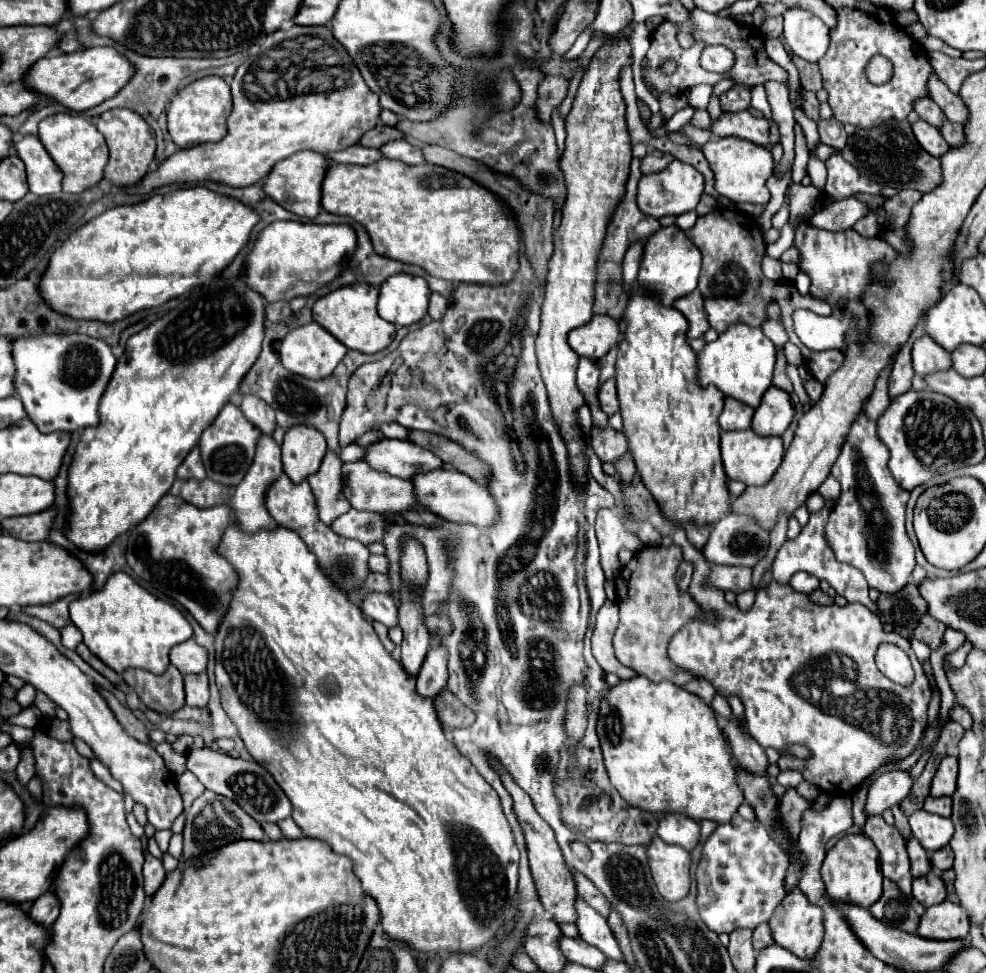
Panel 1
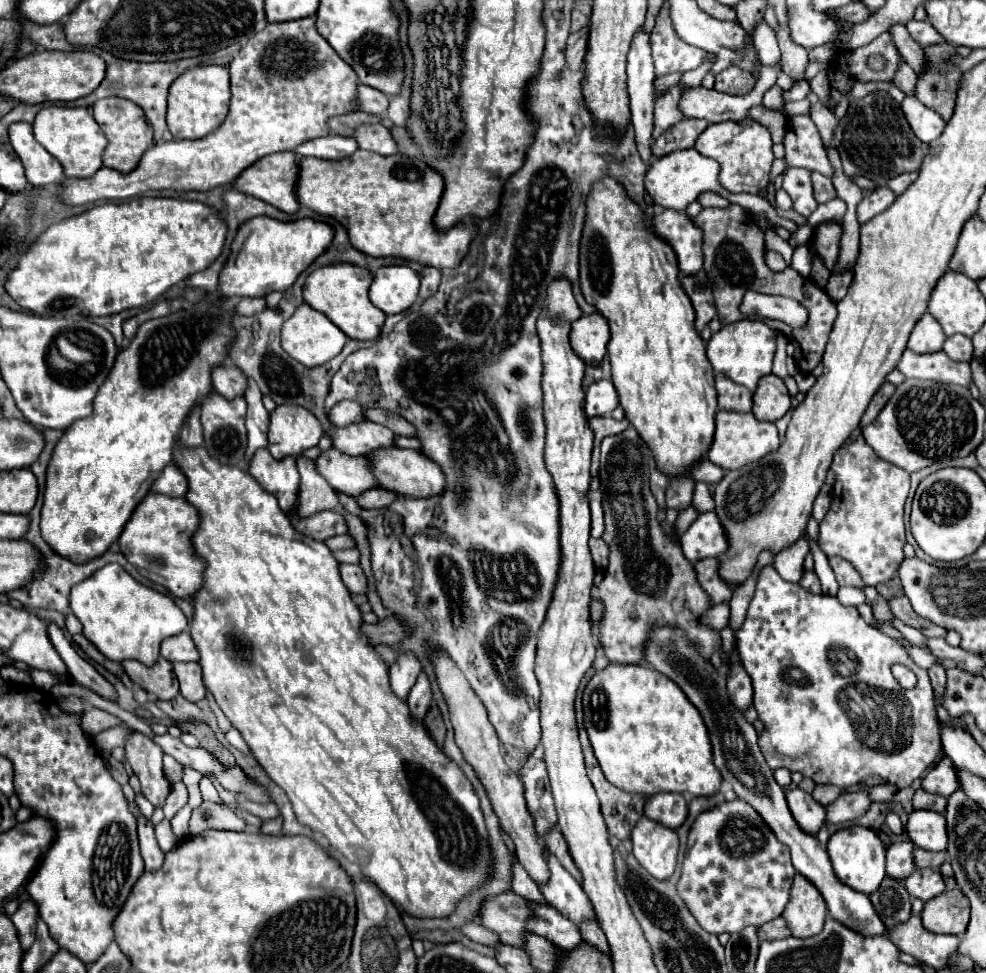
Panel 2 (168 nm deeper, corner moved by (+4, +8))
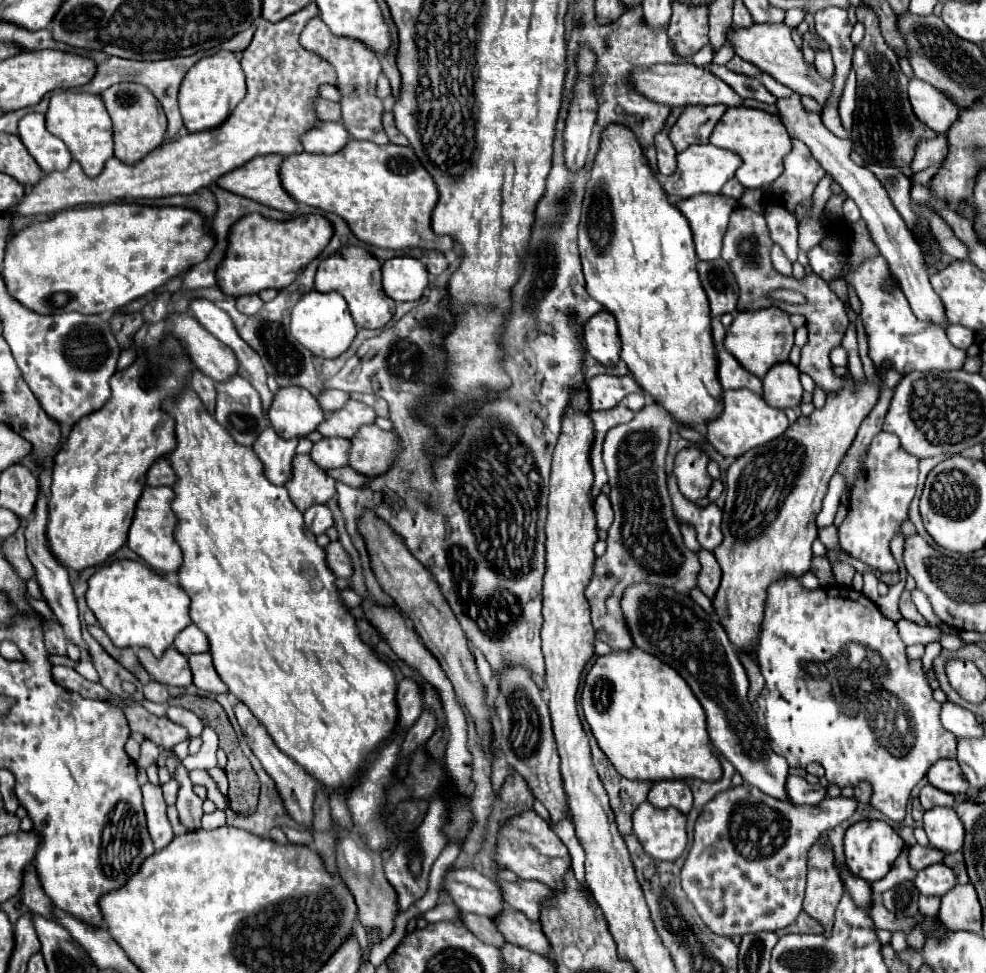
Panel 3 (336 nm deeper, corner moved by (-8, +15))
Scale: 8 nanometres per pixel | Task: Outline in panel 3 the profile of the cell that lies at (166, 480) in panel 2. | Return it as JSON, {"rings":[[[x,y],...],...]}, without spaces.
{"rings":[[[160,457],[154,461],[154,465],[150,465],[148,475],[146,475],[146,485],[154,485],[154,487],[168,485],[170,487],[174,485],[174,481],[176,481],[176,475],[172,473],[172,467],[166,457]]]}

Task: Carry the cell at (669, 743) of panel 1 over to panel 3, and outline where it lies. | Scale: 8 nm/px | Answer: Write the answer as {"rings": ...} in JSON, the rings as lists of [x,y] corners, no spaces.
{"rings":[[[632,647],[632,649],[626,649],[626,651],[610,651],[608,655],[600,655],[596,657],[592,669],[588,671],[586,675],[586,681],[584,681],[584,689],[582,689],[582,711],[584,711],[584,717],[592,729],[592,735],[596,737],[600,749],[604,749],[604,755],[612,761],[614,769],[622,775],[622,777],[628,777],[628,779],[638,779],[638,781],[662,781],[662,779],[686,779],[686,777],[694,777],[694,779],[702,779],[702,781],[716,781],[720,779],[722,775],[722,767],[716,759],[716,755],[712,753],[712,745],[710,745],[710,737],[708,737],[708,731],[706,731],[706,717],[704,717],[704,709],[702,705],[698,703],[698,699],[694,697],[694,693],[690,691],[688,683],[668,665],[664,665],[658,657],[650,655],[650,653],[644,653],[642,649],[638,647]]]}

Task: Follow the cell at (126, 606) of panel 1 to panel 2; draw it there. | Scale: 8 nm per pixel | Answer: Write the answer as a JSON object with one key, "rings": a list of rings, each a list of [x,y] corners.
{"rings":[[[108,564],[100,570],[96,570],[88,580],[82,584],[76,584],[70,592],[70,610],[74,616],[82,622],[84,630],[82,634],[108,658],[114,662],[122,660],[138,660],[146,666],[154,664],[160,658],[160,642],[168,636],[176,636],[188,628],[188,620],[182,614],[182,610],[176,606],[174,598],[162,592],[156,592],[140,582],[136,582],[120,564]]]}

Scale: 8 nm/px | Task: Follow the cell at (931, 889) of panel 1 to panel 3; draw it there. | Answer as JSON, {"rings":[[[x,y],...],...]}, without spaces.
{"rings":[[[936,863],[936,865],[930,865],[926,869],[920,869],[916,879],[914,879],[914,885],[920,891],[920,895],[942,897],[944,893],[948,893],[956,885],[956,875],[944,863]]]}

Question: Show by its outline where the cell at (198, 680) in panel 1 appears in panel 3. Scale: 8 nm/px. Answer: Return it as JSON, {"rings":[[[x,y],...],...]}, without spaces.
{"rings":[[[198,653],[198,655],[190,655],[190,669],[194,675],[194,685],[206,693],[226,693],[228,687],[224,685],[224,681],[218,677],[214,665],[212,665],[212,657],[210,653]]]}

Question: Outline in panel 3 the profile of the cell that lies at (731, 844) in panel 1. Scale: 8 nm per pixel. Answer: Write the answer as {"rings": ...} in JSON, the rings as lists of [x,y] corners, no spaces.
{"rings":[[[752,785],[730,787],[718,793],[696,819],[694,843],[684,861],[680,881],[682,889],[692,901],[704,925],[714,935],[734,937],[758,931],[778,931],[796,921],[802,911],[806,889],[806,857],[808,849],[820,839],[822,833],[834,829],[848,819],[858,807],[854,797],[826,797],[820,805],[792,805],[790,801],[774,799]]]}

